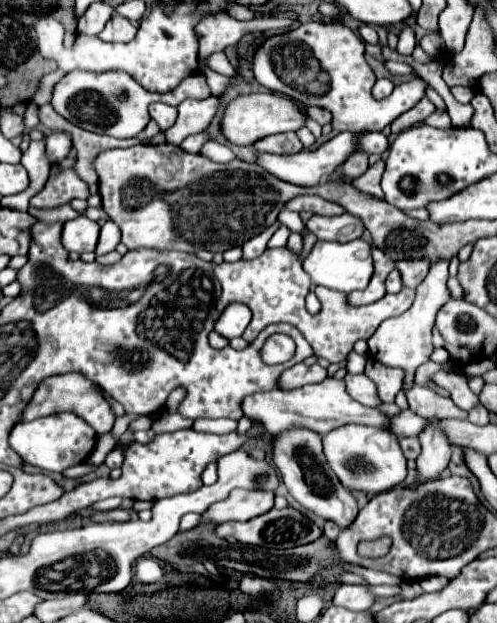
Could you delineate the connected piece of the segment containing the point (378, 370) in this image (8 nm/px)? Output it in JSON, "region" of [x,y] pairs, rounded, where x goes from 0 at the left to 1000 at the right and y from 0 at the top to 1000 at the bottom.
{"region":[[[740,576],[736,602],[753,612],[753,618],[761,624],[761,637],[769,637],[765,644],[793,647],[797,631],[809,624],[813,596],[809,592],[789,592],[789,589],[777,589],[769,583],[757,583],[757,579]]]}

